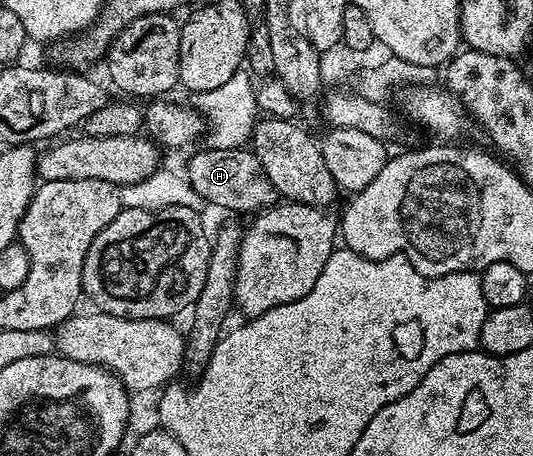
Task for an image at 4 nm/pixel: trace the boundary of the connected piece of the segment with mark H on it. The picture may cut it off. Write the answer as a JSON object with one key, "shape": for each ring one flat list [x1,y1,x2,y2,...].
{"shape":[[206,147,189,160,187,179,206,205,226,208,229,212,260,213,274,203,275,189,259,158,248,147,213,149]]}

